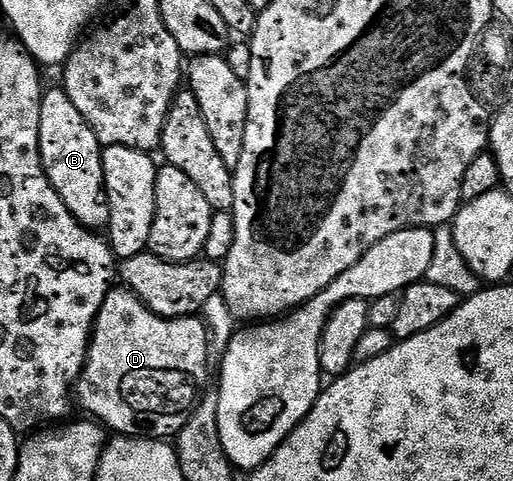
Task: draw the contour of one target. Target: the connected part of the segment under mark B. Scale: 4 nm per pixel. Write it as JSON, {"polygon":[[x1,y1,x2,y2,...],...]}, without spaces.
{"polygon":[[61,87,48,88,41,103,39,128,39,154,45,175,61,197,67,210,92,231,99,231,110,222,111,212,107,202,103,150,97,135,85,123,81,111,73,107,73,99]]}

